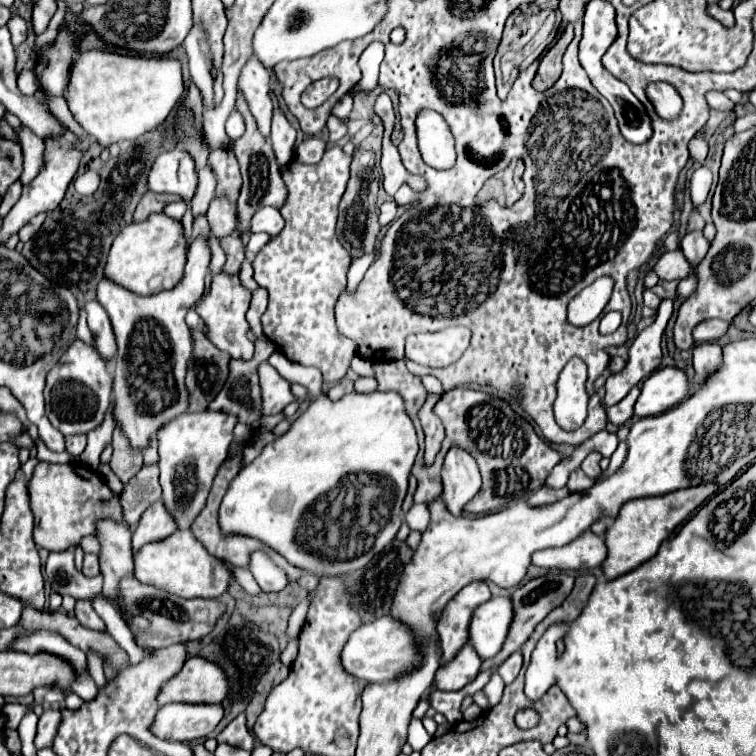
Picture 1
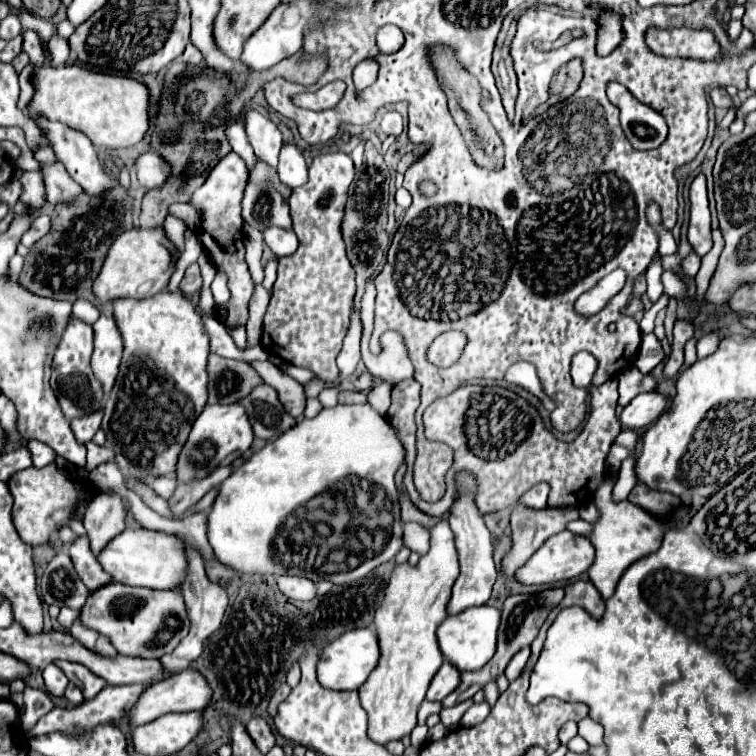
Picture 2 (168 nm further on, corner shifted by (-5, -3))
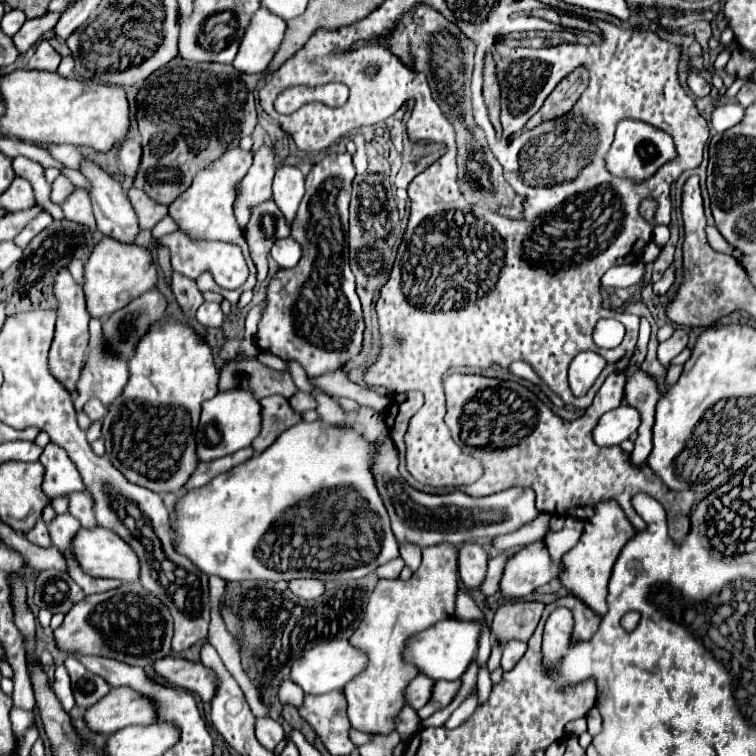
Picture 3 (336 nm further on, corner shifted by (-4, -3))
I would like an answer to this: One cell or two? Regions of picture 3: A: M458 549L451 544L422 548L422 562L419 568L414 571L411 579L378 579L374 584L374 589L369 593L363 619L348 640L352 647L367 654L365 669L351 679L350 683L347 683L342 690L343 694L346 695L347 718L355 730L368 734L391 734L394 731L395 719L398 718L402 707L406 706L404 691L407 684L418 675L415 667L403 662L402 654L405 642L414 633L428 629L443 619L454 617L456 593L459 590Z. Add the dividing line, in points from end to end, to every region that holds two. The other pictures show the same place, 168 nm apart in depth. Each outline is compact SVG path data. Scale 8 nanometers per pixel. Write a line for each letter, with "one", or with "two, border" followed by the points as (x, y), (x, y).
A: one

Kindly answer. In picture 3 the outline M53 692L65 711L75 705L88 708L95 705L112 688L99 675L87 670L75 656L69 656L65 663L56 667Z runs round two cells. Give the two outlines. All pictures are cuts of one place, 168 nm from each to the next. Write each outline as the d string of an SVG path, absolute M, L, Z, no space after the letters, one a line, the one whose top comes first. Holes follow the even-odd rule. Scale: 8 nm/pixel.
M69 656L64 664L77 707L88 708L95 705L112 689L102 677L87 670L75 656Z
M65 664L56 667L55 681L53 681L53 692L58 697L61 706L65 711L71 711L75 707L75 698L70 685L70 678Z

